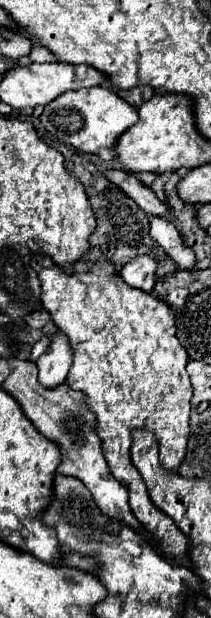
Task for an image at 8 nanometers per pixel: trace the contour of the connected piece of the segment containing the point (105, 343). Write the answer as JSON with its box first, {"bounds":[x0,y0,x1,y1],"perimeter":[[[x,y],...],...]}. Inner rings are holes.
{"bounds":[30,256,192,560],"perimeter":[[[34,256],[34,262],[30,262],[30,264],[32,264],[34,270],[38,272],[38,280],[40,280],[40,286],[42,286],[42,306],[50,312],[54,324],[58,326],[58,330],[60,330],[60,332],[68,338],[68,342],[70,342],[70,348],[72,348],[72,368],[70,368],[66,380],[70,382],[70,386],[74,386],[74,390],[82,390],[82,394],[84,394],[84,398],[86,398],[86,406],[90,406],[90,412],[94,412],[94,416],[96,416],[96,434],[98,434],[98,438],[102,440],[102,450],[104,450],[104,456],[106,456],[106,462],[108,462],[108,468],[110,468],[112,476],[114,476],[118,482],[122,482],[122,486],[126,486],[126,490],[128,490],[128,494],[130,494],[130,508],[132,508],[134,516],[144,524],[144,528],[156,538],[156,542],[158,542],[158,544],[156,544],[156,546],[158,546],[156,550],[158,550],[166,560],[172,560],[172,558],[188,560],[188,550],[186,550],[186,548],[188,548],[188,538],[176,528],[174,522],[170,522],[170,518],[168,518],[164,512],[160,512],[160,510],[152,504],[152,500],[148,498],[148,492],[146,492],[146,486],[144,486],[144,480],[142,480],[140,472],[138,472],[138,470],[132,466],[132,462],[130,462],[130,446],[132,446],[130,430],[132,430],[132,428],[146,428],[146,430],[150,430],[150,432],[156,436],[159,445],[159,460],[163,466],[166,466],[167,470],[176,472],[178,466],[180,466],[180,462],[184,460],[184,454],[186,454],[186,442],[188,442],[188,434],[190,434],[188,416],[190,416],[192,384],[190,384],[190,378],[188,378],[188,374],[186,374],[188,354],[186,354],[184,346],[178,342],[178,338],[176,338],[174,308],[170,308],[166,302],[162,302],[160,298],[156,298],[156,296],[152,296],[152,294],[148,294],[148,292],[144,292],[144,290],[138,290],[138,288],[128,286],[128,284],[120,278],[120,272],[116,270],[116,266],[114,266],[112,262],[96,262],[96,264],[94,264],[94,270],[88,270],[88,272],[82,272],[82,274],[74,274],[74,272],[70,272],[68,268],[58,268],[58,266],[56,266],[50,258],[46,258],[46,256]]]}

